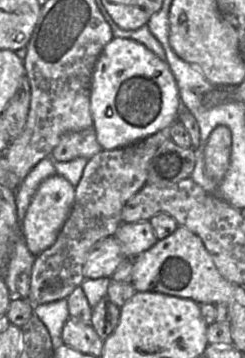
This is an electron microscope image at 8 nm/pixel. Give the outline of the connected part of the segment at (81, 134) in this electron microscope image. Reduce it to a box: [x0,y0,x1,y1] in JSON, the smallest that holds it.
[50,126,102,162]

